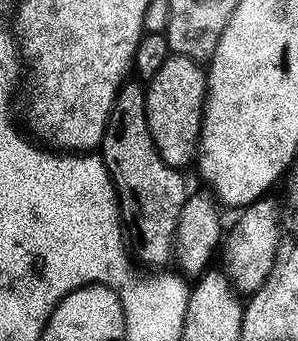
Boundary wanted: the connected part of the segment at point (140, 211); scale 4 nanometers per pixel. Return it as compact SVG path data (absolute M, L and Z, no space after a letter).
M139 80L124 82L106 119L98 156L103 159L116 188L116 202L120 205L123 224L131 240L132 237L136 240L135 256L152 265L148 267L164 267L174 257L178 215L182 215L190 186L184 182L185 174L181 170L170 167L162 155L158 155L158 147L150 135L150 123L146 123L144 90L145 86Z

